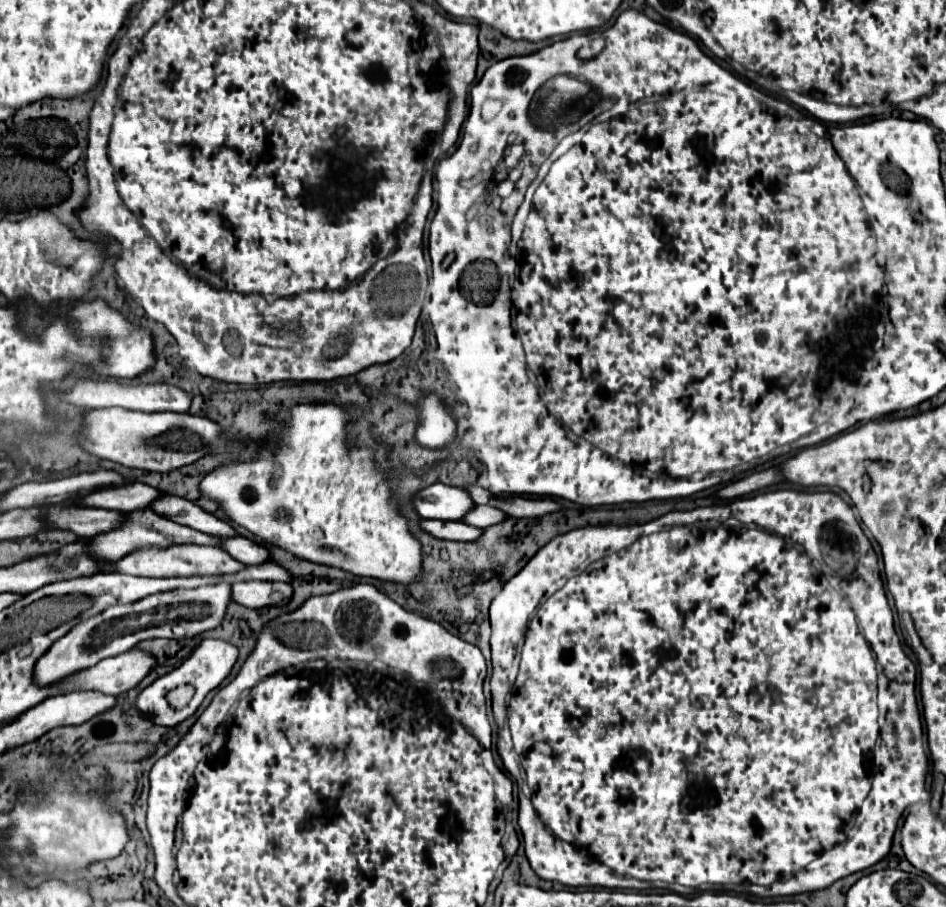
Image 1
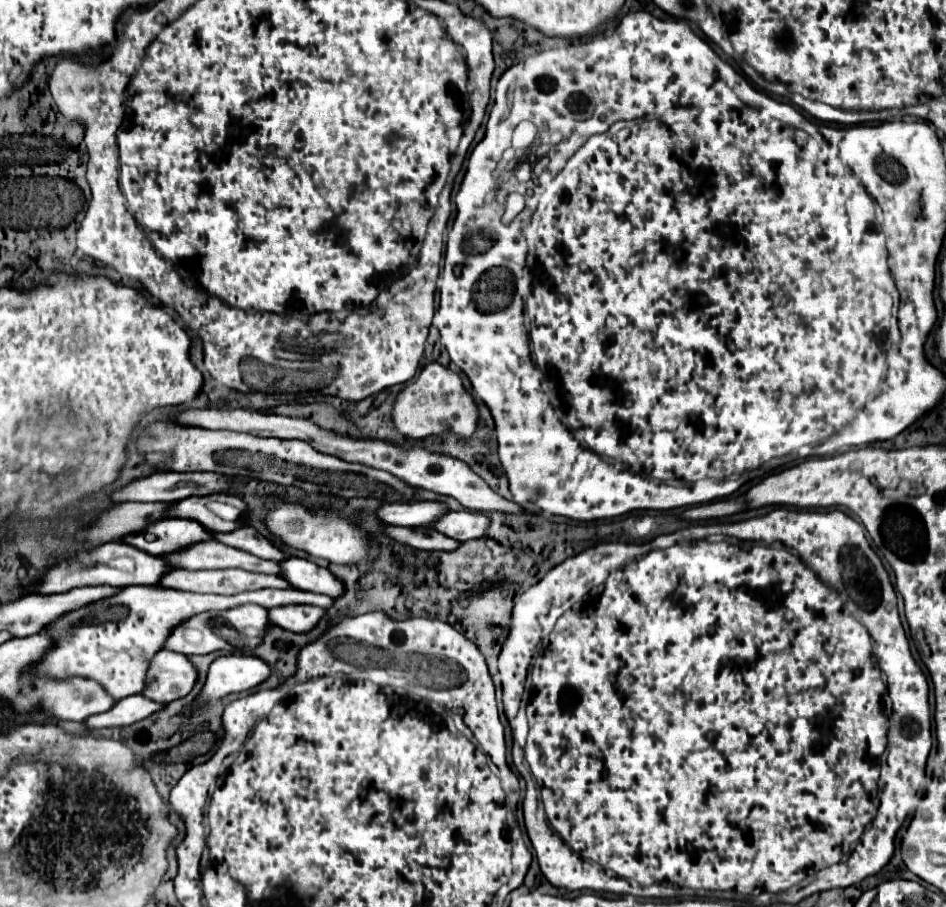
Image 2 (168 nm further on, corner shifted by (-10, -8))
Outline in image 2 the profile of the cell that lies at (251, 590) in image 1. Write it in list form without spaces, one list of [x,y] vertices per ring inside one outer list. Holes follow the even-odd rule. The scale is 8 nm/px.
[[[280,606],[276,610],[268,610],[270,620],[284,630],[304,634],[310,632],[326,614],[326,610],[318,606]]]

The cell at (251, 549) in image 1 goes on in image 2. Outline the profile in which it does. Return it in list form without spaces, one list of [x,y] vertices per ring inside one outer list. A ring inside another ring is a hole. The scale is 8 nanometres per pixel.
[[[288,558],[280,562],[280,566],[282,566],[282,576],[300,590],[326,594],[330,598],[340,598],[346,590],[340,578],[336,578],[328,568],[320,568],[310,560]]]

